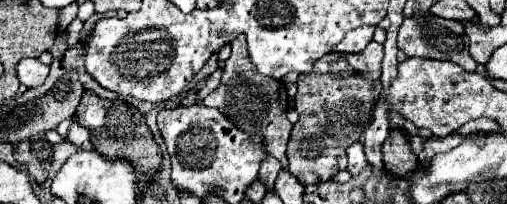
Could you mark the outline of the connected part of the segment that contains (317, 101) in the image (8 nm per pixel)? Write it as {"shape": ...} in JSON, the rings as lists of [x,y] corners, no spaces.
{"shape":[[[370,42],[360,54],[342,54],[328,52],[316,64],[316,68],[308,74],[298,76],[298,92],[296,92],[296,112],[300,120],[292,128],[292,136],[288,142],[288,170],[298,178],[304,186],[322,184],[332,180],[340,170],[346,170],[346,148],[360,140],[366,126],[372,118],[374,108],[374,84],[380,80],[380,62],[384,56],[384,46],[378,42]]]}

